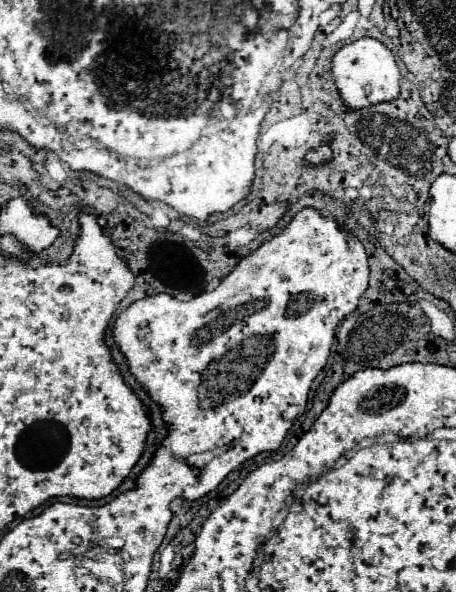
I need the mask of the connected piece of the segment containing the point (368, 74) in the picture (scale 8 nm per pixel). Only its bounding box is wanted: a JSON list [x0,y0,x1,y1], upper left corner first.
[332,38,400,110]

